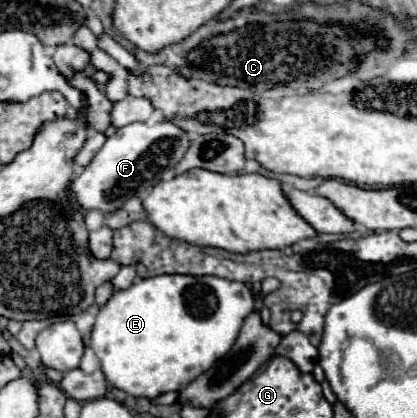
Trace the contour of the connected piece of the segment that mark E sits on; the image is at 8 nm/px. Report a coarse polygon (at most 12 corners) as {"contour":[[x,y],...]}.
{"contour":[[243,282],[117,290],[91,348],[113,388],[179,392],[229,352]]}

